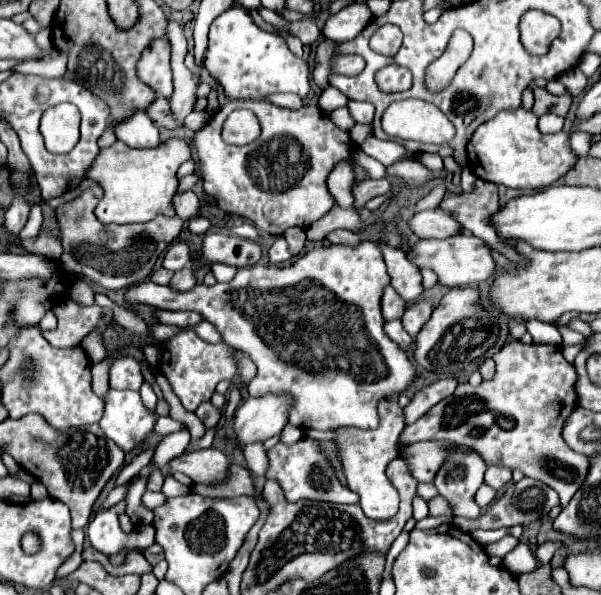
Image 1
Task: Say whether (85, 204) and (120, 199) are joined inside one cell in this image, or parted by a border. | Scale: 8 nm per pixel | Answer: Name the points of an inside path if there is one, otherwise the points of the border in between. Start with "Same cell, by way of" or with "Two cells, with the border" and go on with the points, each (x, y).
Two cells, with the border (98, 185), (102, 188), (103, 195), (94, 213), (103, 224), (145, 223), (160, 215), (170, 217), (176, 215)

